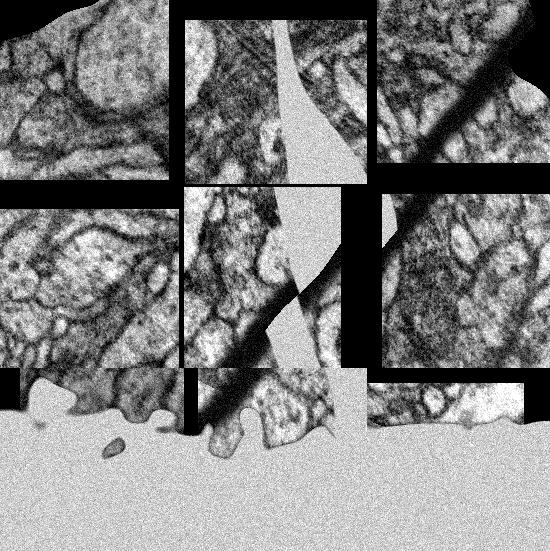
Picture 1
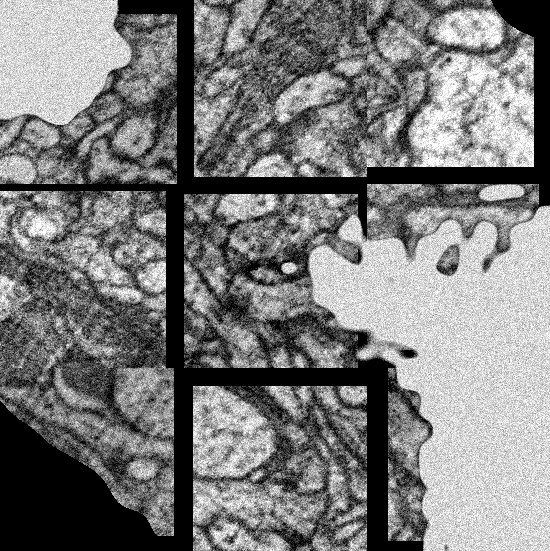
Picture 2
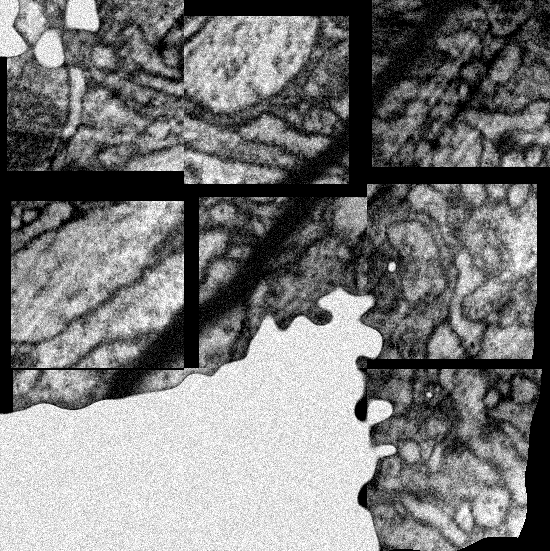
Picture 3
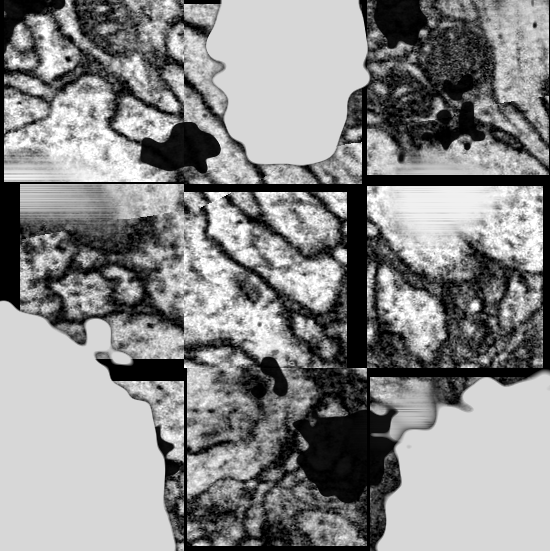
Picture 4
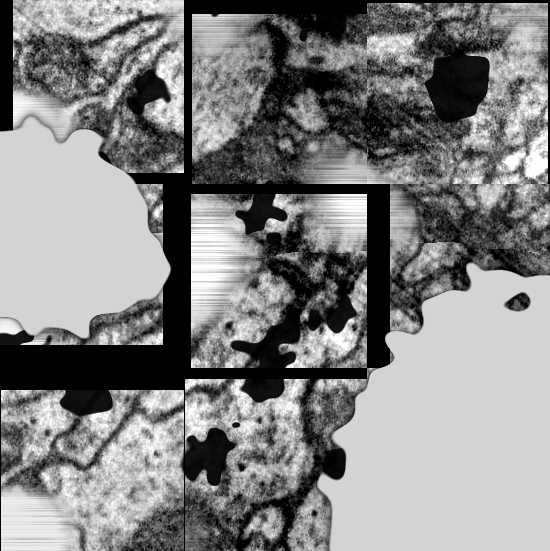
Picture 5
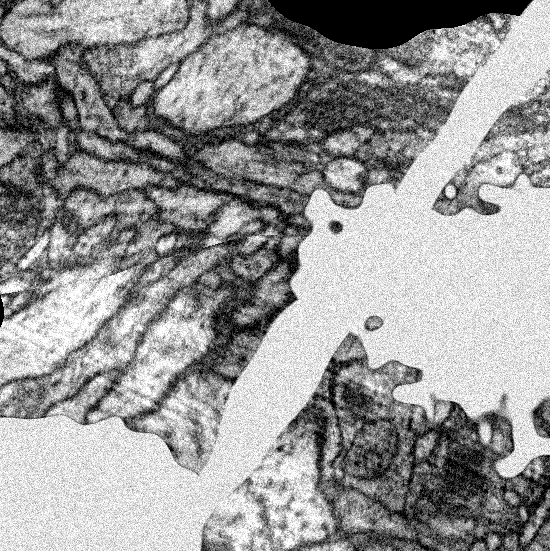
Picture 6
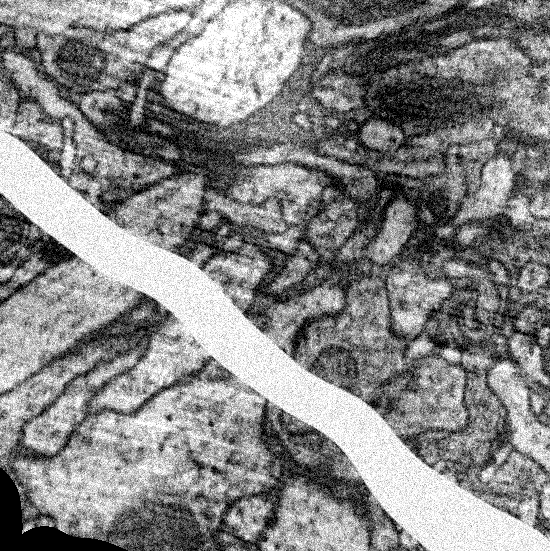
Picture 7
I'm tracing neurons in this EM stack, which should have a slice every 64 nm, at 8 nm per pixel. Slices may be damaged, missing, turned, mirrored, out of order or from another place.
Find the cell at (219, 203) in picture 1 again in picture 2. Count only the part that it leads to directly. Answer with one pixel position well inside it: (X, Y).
(262, 273)

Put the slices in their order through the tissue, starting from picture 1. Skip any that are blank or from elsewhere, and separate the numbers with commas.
1, 2, 6, 3, 7, 5, 4

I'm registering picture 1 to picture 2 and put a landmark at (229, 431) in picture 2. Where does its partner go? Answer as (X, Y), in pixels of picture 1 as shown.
(119, 81)

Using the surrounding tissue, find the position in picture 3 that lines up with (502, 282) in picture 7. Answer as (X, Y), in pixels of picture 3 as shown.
(455, 259)

